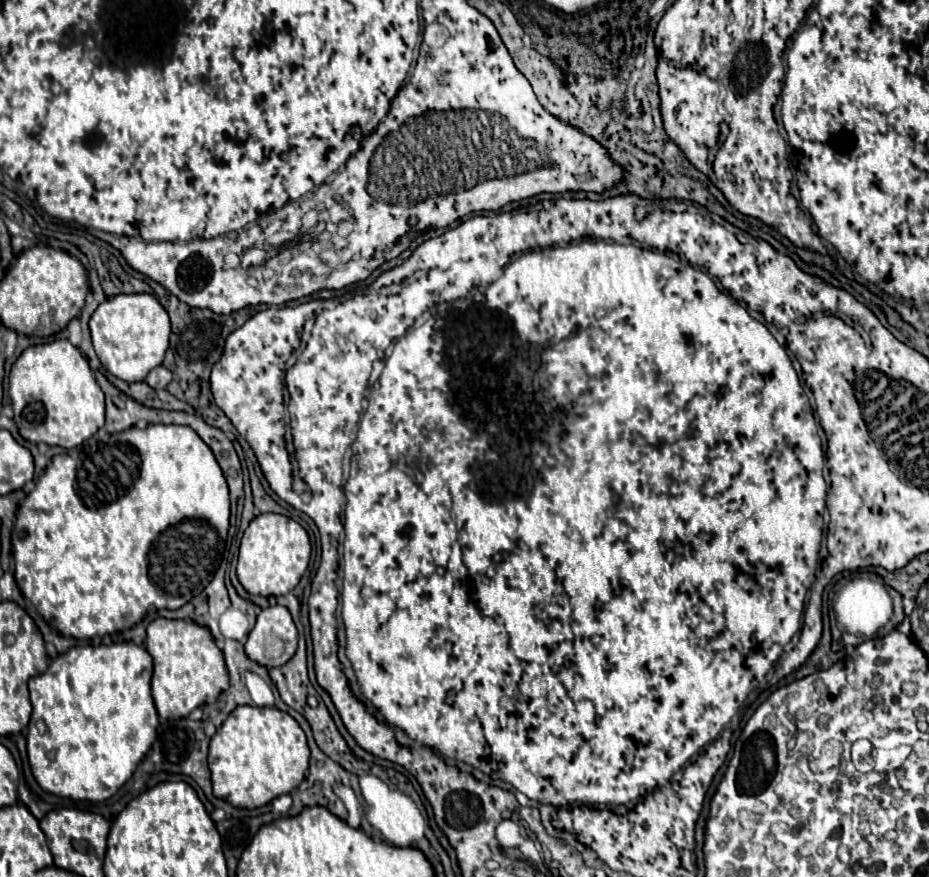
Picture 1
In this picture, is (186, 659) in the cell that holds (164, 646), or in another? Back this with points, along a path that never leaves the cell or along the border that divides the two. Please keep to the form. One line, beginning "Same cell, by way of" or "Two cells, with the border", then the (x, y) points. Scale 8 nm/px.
Same cell, by way of (167, 653)

